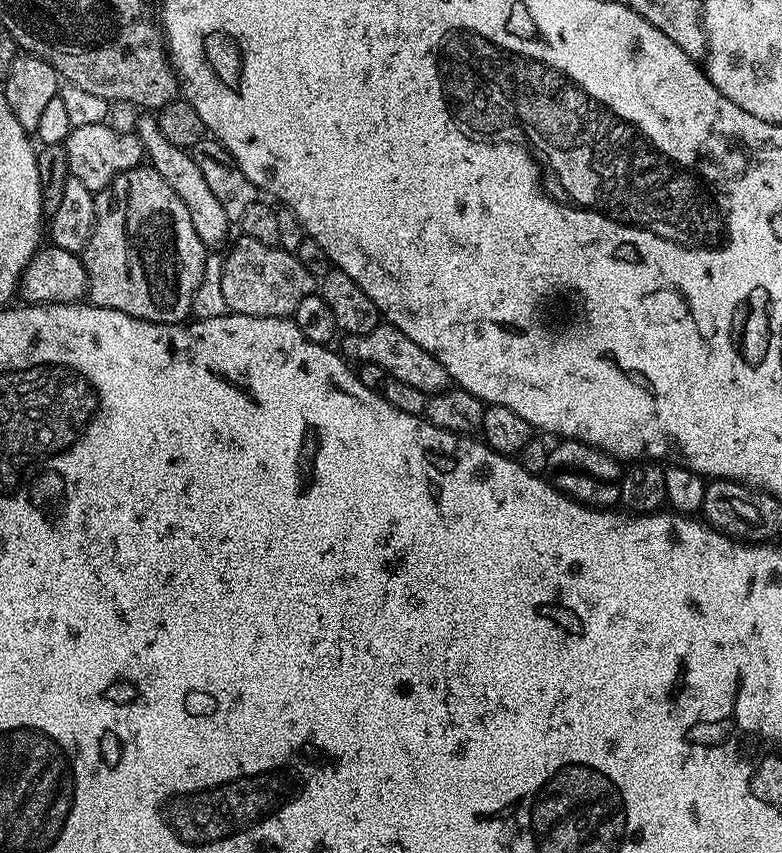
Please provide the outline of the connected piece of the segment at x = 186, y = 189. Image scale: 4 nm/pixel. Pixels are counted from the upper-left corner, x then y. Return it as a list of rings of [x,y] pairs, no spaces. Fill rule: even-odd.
[[[146,114],[143,116],[146,117],[140,122],[138,135],[149,165],[156,173],[162,175],[162,178],[174,190],[174,194],[182,199],[183,204],[190,212],[190,218],[199,240],[203,242],[207,249],[217,249],[214,247],[225,242],[228,232],[232,228],[231,220],[226,218],[226,210],[219,205],[218,198],[214,198],[212,195],[210,186],[207,185],[206,178],[203,177],[202,170],[198,169],[198,164],[194,162],[191,153],[187,149],[180,148],[167,141],[153,115]]]

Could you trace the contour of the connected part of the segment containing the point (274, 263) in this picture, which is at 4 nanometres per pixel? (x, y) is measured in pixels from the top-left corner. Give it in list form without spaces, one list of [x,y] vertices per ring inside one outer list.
[[[245,235],[239,239],[226,252],[222,270],[222,294],[226,297],[229,313],[237,316],[291,317],[298,310],[298,302],[317,291],[317,277],[302,266],[297,256],[279,246],[254,242],[254,238]]]

